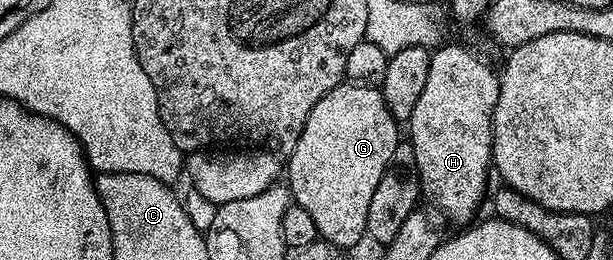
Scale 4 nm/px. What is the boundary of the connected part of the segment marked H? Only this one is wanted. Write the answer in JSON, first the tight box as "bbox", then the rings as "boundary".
{"bbox":[407,45,501,224],"boundary":[[[438,45],[431,53],[427,85],[407,123],[407,141],[415,152],[422,195],[429,197],[451,221],[469,224],[481,201],[487,198],[485,185],[493,161],[493,113],[501,80],[498,71],[493,71],[475,51],[445,45]]]}

